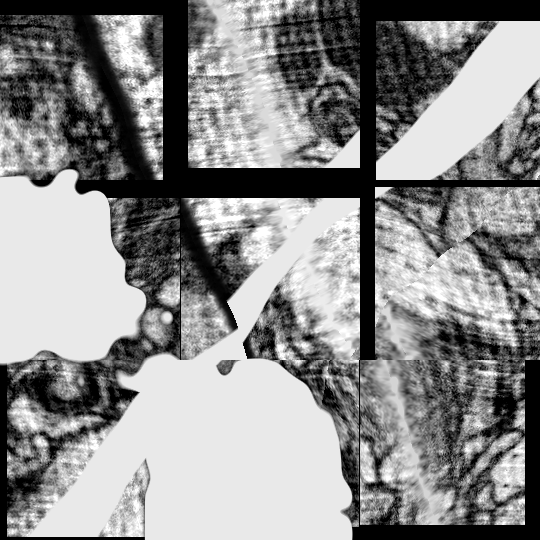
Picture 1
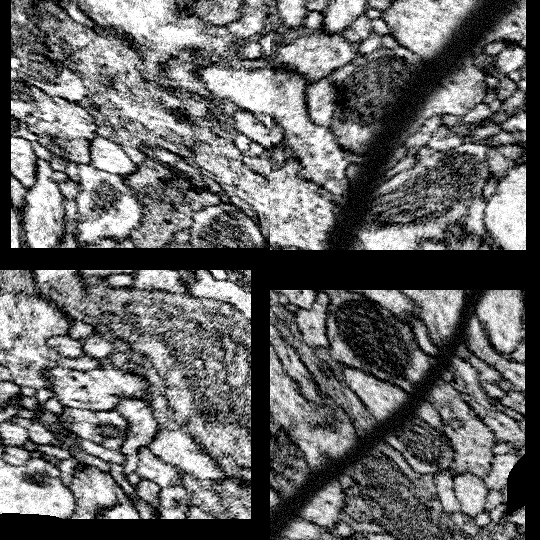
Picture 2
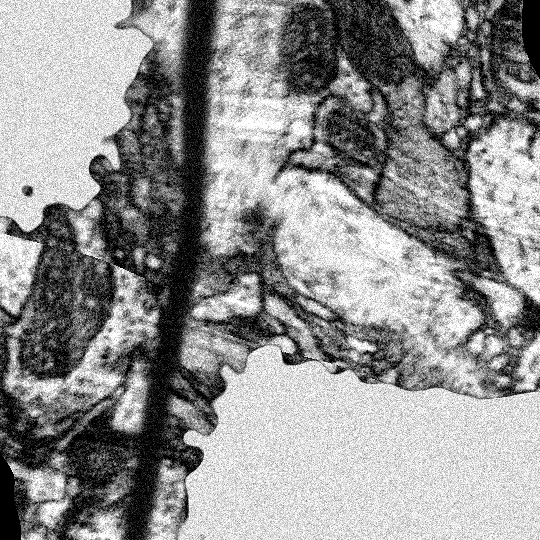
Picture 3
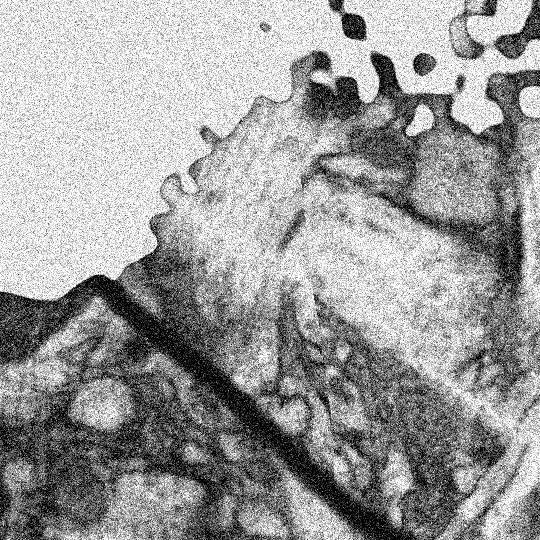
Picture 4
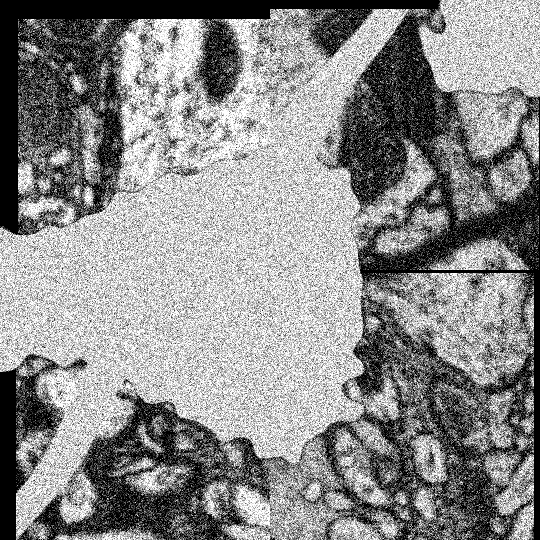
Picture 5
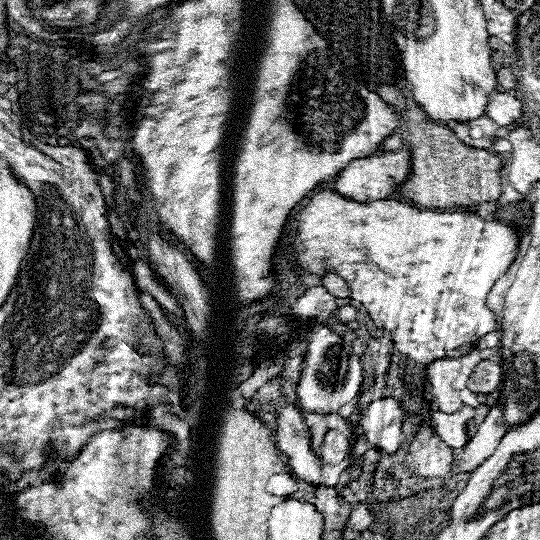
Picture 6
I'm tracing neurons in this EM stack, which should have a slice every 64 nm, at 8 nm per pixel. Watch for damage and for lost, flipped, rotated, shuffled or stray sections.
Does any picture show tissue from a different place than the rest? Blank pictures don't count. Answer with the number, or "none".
2

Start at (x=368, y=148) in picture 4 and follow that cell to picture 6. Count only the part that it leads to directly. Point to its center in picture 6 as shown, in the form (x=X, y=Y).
(x=368, y=181)

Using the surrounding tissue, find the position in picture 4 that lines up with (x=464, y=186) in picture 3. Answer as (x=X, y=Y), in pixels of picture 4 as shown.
(x=504, y=170)

